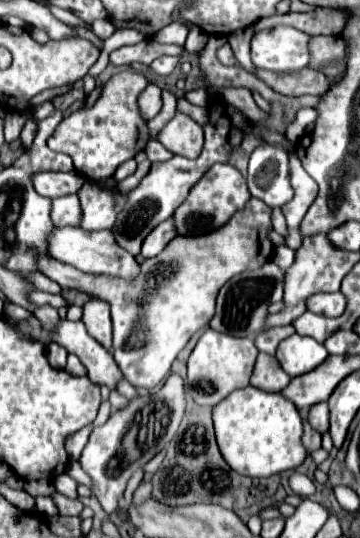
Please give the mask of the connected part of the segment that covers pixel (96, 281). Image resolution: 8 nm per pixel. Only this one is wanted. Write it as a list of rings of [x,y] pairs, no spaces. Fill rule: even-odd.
[[[250,199],[248,205],[240,213],[234,213],[228,221],[228,225],[222,225],[220,229],[214,229],[212,233],[202,233],[200,237],[180,237],[176,235],[160,255],[152,259],[144,259],[140,263],[140,277],[128,285],[128,281],[112,281],[112,277],[92,277],[86,273],[80,273],[78,269],[72,269],[70,265],[64,265],[52,257],[40,259],[40,271],[48,275],[52,281],[56,281],[62,289],[72,289],[80,293],[88,293],[90,297],[104,299],[112,307],[112,323],[114,323],[114,347],[112,355],[122,369],[124,377],[134,387],[152,389],[156,387],[170,371],[174,359],[184,349],[184,345],[190,341],[190,337],[206,327],[214,315],[214,303],[220,287],[234,277],[236,273],[248,271],[248,269],[260,269],[264,261],[270,261],[274,245],[270,241],[272,221],[270,221],[272,209],[264,205],[260,199]],[[150,279],[158,279],[158,283],[152,287]]]

